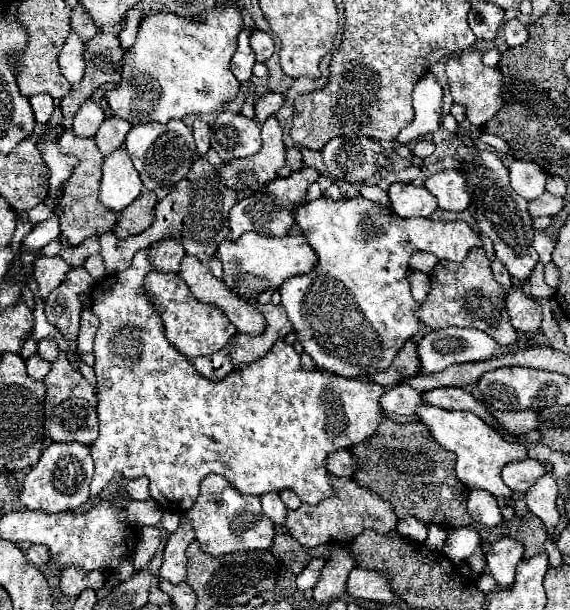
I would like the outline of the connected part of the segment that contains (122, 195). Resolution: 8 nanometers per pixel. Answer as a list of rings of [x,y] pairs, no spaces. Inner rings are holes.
[[[124,147],[104,157],[102,183],[100,183],[102,205],[118,213],[140,195],[140,189],[142,181],[134,171],[132,159]]]

